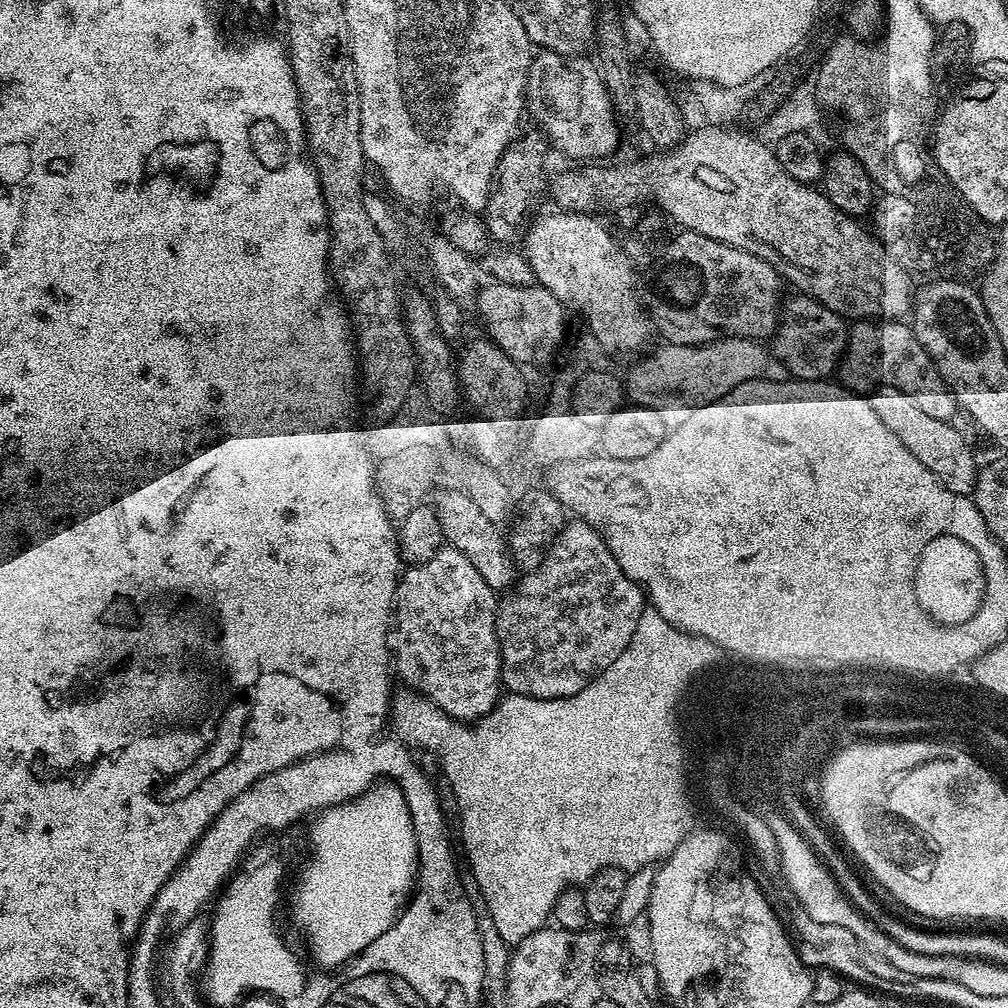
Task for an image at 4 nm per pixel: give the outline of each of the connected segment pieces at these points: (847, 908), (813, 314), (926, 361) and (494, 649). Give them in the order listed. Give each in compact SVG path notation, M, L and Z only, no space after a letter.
M788 838L779 841L778 846L781 850L781 869L784 871L787 891L799 900L812 924L842 926L847 935L859 938L871 951L884 956L886 962L890 962L890 966L898 966L898 970L902 970L909 978L929 976L937 980L940 976L947 976L948 979L957 980L958 982L968 980L968 964L973 959L971 955L941 958L930 954L922 954L921 952L909 952L906 946L902 946L894 938L888 936L887 933L880 931L874 921L864 916L847 899L838 882L832 876L831 870L825 863L813 858L814 853L811 850L798 846L796 840Z
M811 295L808 296L796 296L785 308L783 305L782 315L779 317L780 325L778 320L775 325L776 337L772 340L770 351L777 360L786 365L787 371L793 377L820 382L831 377L828 375L832 372L832 359L835 356L837 359L841 351L841 336L846 324L843 324L845 321L839 313L827 308Z
M896 318L857 319L847 329L842 360L843 356L843 383L857 394L868 394L882 387L897 388L913 394L936 392L942 388L941 378L922 342L918 342L916 333L907 323Z
M444 546L436 552L434 558L425 564L418 564L409 567L396 581L396 603L394 605L394 668L405 680L409 689L415 690L421 696L428 697L437 709L441 708L445 717L451 718L456 722L475 722L481 720L487 712L496 707L502 696L502 681L500 678L500 638L496 633L496 614L498 611L498 596L494 591L493 585L484 581L484 576L472 565L473 561L464 556L459 549Z

